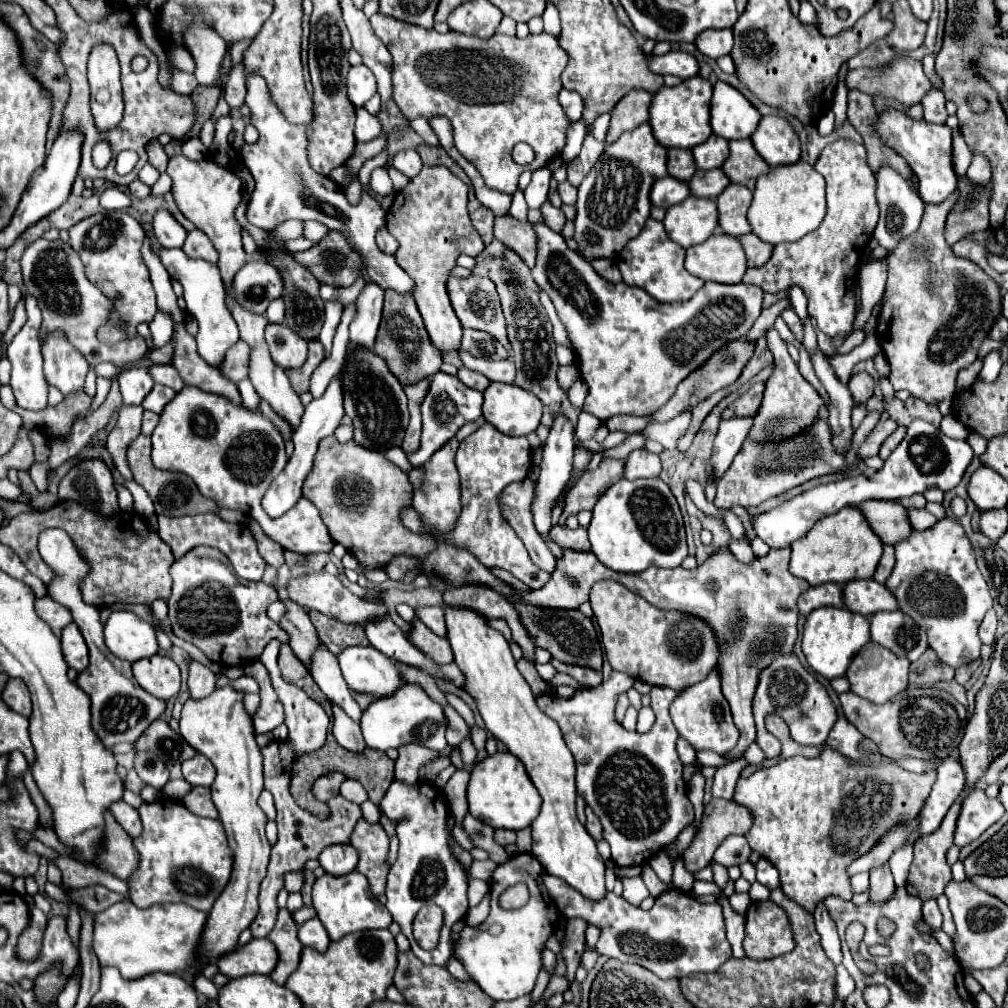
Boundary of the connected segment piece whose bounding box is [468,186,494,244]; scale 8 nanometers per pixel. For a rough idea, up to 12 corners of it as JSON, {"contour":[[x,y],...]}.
{"contour":[[470,186],[470,218],[484,244],[494,238],[494,212],[482,206]]}

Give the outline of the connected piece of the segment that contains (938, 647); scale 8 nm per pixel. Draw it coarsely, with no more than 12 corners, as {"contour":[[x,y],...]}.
{"contour":[[964,528],[898,542],[886,586],[958,668],[994,602]]}

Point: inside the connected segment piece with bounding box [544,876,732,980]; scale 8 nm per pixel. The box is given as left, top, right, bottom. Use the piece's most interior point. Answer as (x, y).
(679, 936)

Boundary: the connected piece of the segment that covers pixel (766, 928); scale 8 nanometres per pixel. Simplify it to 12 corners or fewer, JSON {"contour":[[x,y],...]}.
{"contour":[[768,900],[745,918],[748,958],[776,958],[794,948],[788,918]]}

